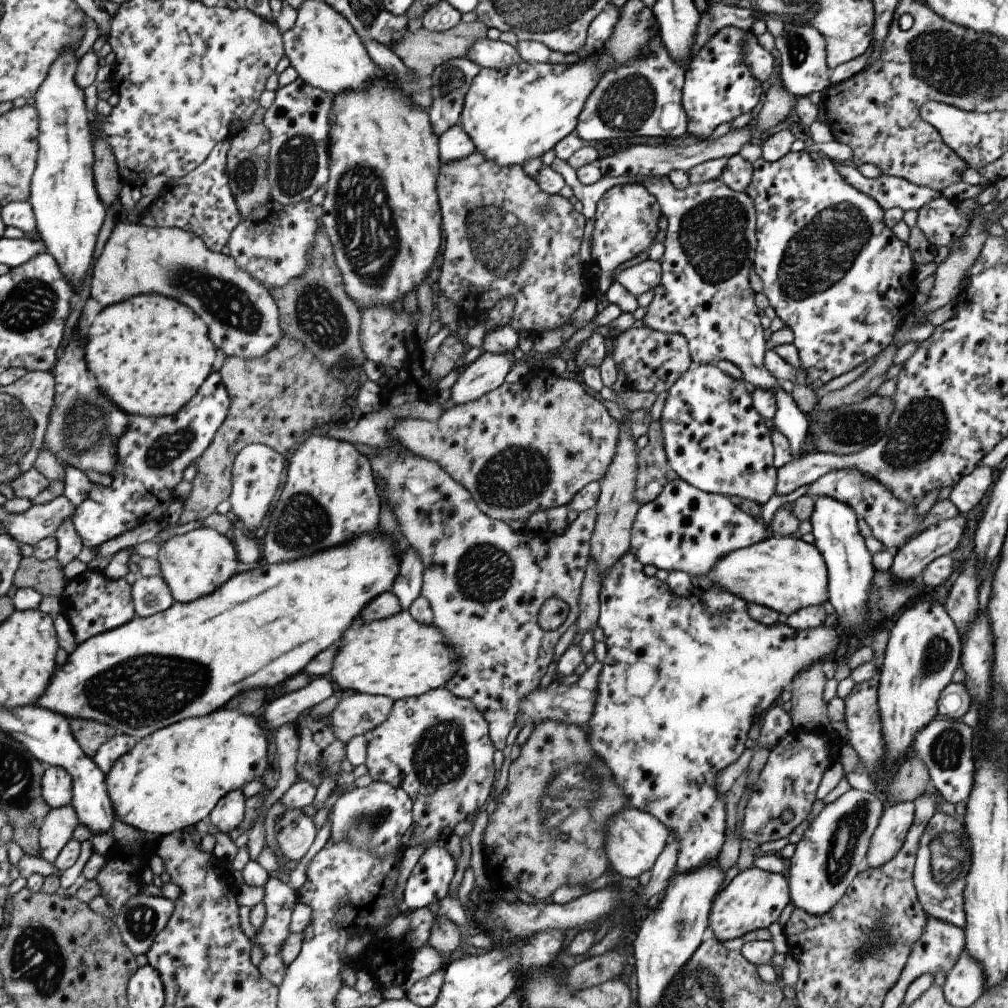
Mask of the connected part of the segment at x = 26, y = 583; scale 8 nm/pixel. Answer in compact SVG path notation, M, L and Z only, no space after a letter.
M32 556L22 558L13 581L19 588L30 587L37 590L43 597L59 598L68 579L64 567L60 566L56 557L40 561Z

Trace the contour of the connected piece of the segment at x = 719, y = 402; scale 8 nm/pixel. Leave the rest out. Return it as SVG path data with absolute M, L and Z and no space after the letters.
M699 364L694 368L691 366L686 374L682 374L682 378L678 378L678 382L672 384L672 388L668 391L668 396L666 396L666 403L661 412L659 418L662 434L664 438L664 448L669 464L669 468L674 470L680 479L689 482L692 486L699 488L700 490L708 493L720 494L724 496L741 496L746 498L746 500L754 500L757 504L764 506L776 492L776 480L777 480L777 468L774 466L774 447L771 439L770 428L766 425L766 420L756 412L753 405L753 400L751 397L751 388L743 379L734 380L732 376L726 374L723 370L717 367L717 365L712 366L712 364Z

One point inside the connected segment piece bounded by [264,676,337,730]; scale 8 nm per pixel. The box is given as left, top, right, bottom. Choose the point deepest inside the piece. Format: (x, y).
(285, 709)

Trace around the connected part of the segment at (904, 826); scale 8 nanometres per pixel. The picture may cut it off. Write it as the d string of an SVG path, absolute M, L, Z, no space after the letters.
M914 801L886 805L866 852L868 870L890 862L902 848L915 817Z

